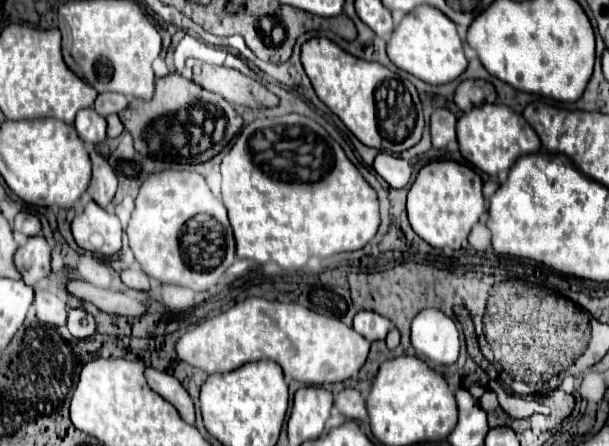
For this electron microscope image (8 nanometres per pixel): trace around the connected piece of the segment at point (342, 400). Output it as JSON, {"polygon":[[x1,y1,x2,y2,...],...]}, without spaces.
{"polygon":[[356,389,340,391,334,399,334,405,346,419,354,419,354,421,366,421,368,419,364,399]]}

